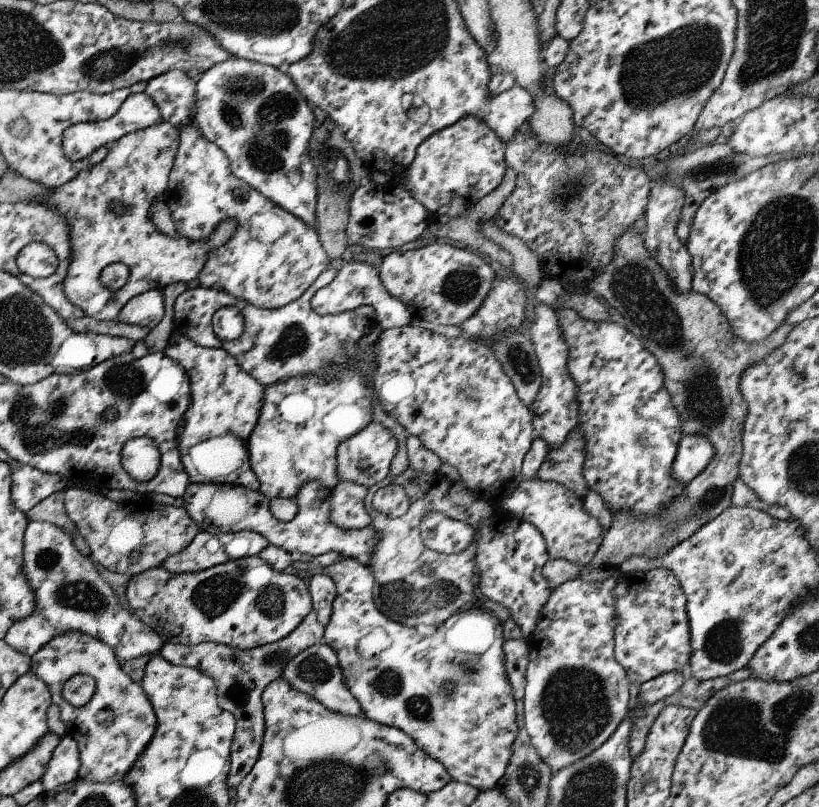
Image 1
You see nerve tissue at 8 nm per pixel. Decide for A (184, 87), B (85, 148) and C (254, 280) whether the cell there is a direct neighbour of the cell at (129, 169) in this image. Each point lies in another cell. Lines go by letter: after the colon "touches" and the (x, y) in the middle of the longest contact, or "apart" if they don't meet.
A: touches (169, 123)
B: touches (133, 131)
C: touches (212, 232)

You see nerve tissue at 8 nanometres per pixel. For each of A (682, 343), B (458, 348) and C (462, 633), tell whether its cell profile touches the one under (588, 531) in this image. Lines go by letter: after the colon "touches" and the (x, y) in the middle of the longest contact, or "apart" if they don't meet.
A: touches (575, 563)
B: touches (508, 494)
C: apart

